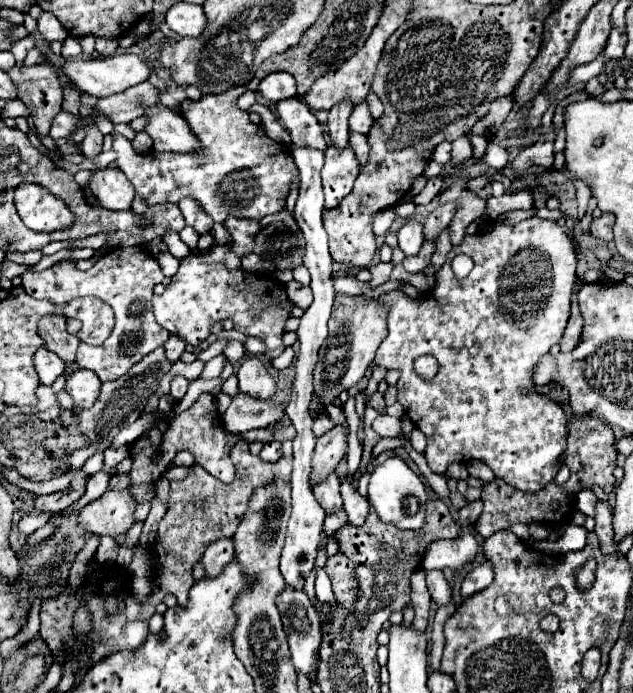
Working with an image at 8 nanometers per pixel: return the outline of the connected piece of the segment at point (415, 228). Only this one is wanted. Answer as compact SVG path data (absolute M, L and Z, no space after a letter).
M408 220L400 230L398 230L398 248L406 254L406 256L414 256L418 254L420 246L424 244L422 238L422 224L416 220Z

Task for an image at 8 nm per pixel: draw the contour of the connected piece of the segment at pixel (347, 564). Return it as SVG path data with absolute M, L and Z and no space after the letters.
M338 552L328 558L326 574L332 580L332 590L336 600L344 604L348 610L352 610L356 600L356 588L358 588L354 578L354 564L342 552Z

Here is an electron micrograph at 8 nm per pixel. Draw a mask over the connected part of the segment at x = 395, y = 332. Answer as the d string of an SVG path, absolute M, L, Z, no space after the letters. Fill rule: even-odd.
M538 216L534 218L528 218L528 220L522 220L518 222L516 226L508 226L508 224L498 224L498 222L492 222L488 220L484 224L484 228L472 236L464 236L462 244L460 246L454 246L444 262L444 266L434 274L436 278L436 284L432 288L432 292L426 296L426 298L420 298L420 300L412 300L408 298L404 292L400 290L392 290L392 292L386 292L382 294L380 298L376 298L380 304L384 304L388 308L388 336L384 338L384 342L378 346L378 352L374 356L374 366L382 366L382 368L392 368L392 370L398 370L400 372L400 378L398 378L398 402L404 406L404 412L410 416L410 420L414 422L416 428L420 428L426 438L428 438L428 448L424 452L426 460L428 460L428 466L432 472L436 474L444 474L448 464L452 462L468 462L468 460L482 460L484 464L488 464L494 474L498 478L502 478L504 482L508 482L510 486L518 488L518 490L540 490L544 488L548 482L552 482L552 478L556 476L560 464L556 462L558 456L564 452L566 448L566 426L568 426L568 418L566 418L566 412L560 404L552 402L550 398L542 396L540 392L536 392L536 386L532 382L532 374L534 374L534 366L538 364L538 360L542 356L548 354L548 350L560 342L562 334L564 334L564 328L566 328L566 322L568 322L568 316L570 316L570 298L572 298L572 286L574 286L574 280L576 280L576 252L574 252L574 244L572 244L572 238L564 232L562 226L558 226L554 220L542 220ZM456 254L468 254L472 260L474 260L474 268L472 272L464 278L464 280L458 280L450 268L450 262ZM422 354L430 354L430 356L436 356L438 360L438 374L424 382L422 378L416 376L414 368L412 368L412 362L422 356Z

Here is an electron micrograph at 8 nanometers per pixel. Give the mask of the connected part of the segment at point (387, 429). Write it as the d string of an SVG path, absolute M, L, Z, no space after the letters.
M378 414L378 418L372 422L372 430L382 438L396 438L402 432L400 418L392 418L388 414Z

